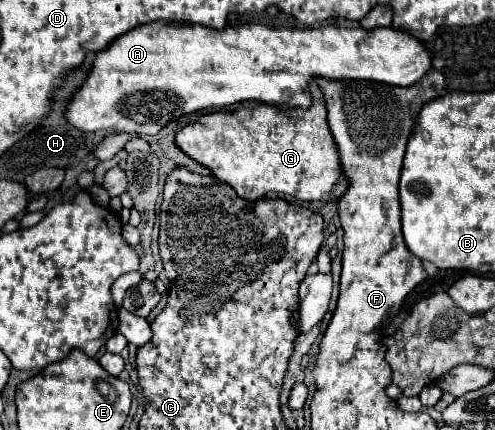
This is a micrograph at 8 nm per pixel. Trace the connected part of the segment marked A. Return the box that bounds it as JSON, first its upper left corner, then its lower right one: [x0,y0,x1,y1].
[66,21,432,137]

